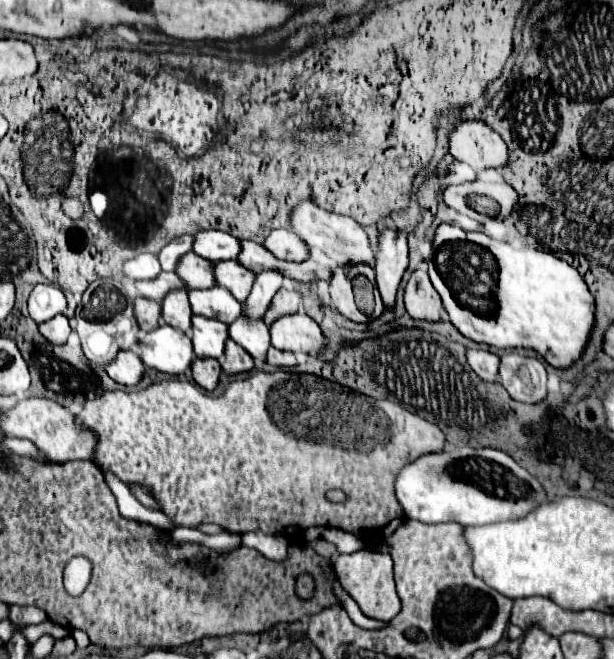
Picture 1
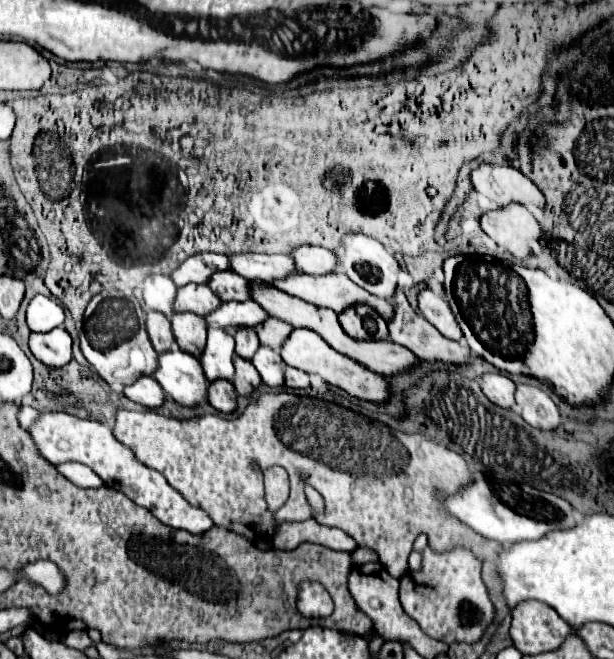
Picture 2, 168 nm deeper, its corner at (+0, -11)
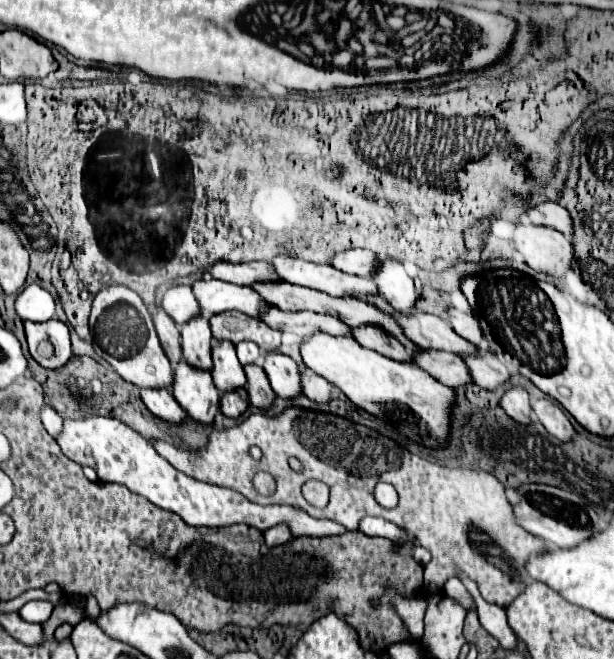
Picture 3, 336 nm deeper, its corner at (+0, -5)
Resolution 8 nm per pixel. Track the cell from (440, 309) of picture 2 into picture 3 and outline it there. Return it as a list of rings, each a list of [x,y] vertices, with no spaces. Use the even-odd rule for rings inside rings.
[[[451,308],[449,310],[449,322],[451,322],[453,330],[461,338],[467,338],[473,344],[479,344],[481,342],[483,334],[481,334],[481,326],[479,326],[479,322],[477,322],[475,316],[469,316],[469,314],[463,314],[463,312]]]

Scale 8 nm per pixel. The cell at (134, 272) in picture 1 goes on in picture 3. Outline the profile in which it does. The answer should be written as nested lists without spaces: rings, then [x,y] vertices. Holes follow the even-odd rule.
[[[173,286],[165,292],[163,310],[175,320],[175,324],[189,322],[189,318],[197,318],[201,314],[201,306],[197,306],[197,298],[193,298],[193,290],[189,286]]]

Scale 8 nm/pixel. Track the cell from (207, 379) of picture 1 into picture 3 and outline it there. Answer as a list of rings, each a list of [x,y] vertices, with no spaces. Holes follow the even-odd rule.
[[[233,390],[221,396],[221,412],[227,418],[239,418],[247,410],[247,406],[249,406],[247,390]]]

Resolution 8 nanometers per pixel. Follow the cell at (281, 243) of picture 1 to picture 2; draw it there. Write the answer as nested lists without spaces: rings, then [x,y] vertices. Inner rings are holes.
[[[297,246],[289,256],[301,274],[327,274],[337,266],[335,254],[321,246]]]

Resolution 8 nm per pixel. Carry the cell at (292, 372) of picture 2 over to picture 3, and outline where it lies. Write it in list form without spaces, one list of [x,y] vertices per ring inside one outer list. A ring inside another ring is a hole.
[[[305,370],[301,376],[303,376],[303,392],[309,400],[317,404],[329,404],[335,398],[333,394],[335,388],[325,378],[315,374],[313,370]]]

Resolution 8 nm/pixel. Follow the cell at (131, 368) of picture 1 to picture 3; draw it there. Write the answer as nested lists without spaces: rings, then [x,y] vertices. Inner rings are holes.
[[[141,390],[141,398],[145,406],[159,418],[165,418],[165,422],[185,422],[185,412],[169,390]]]

